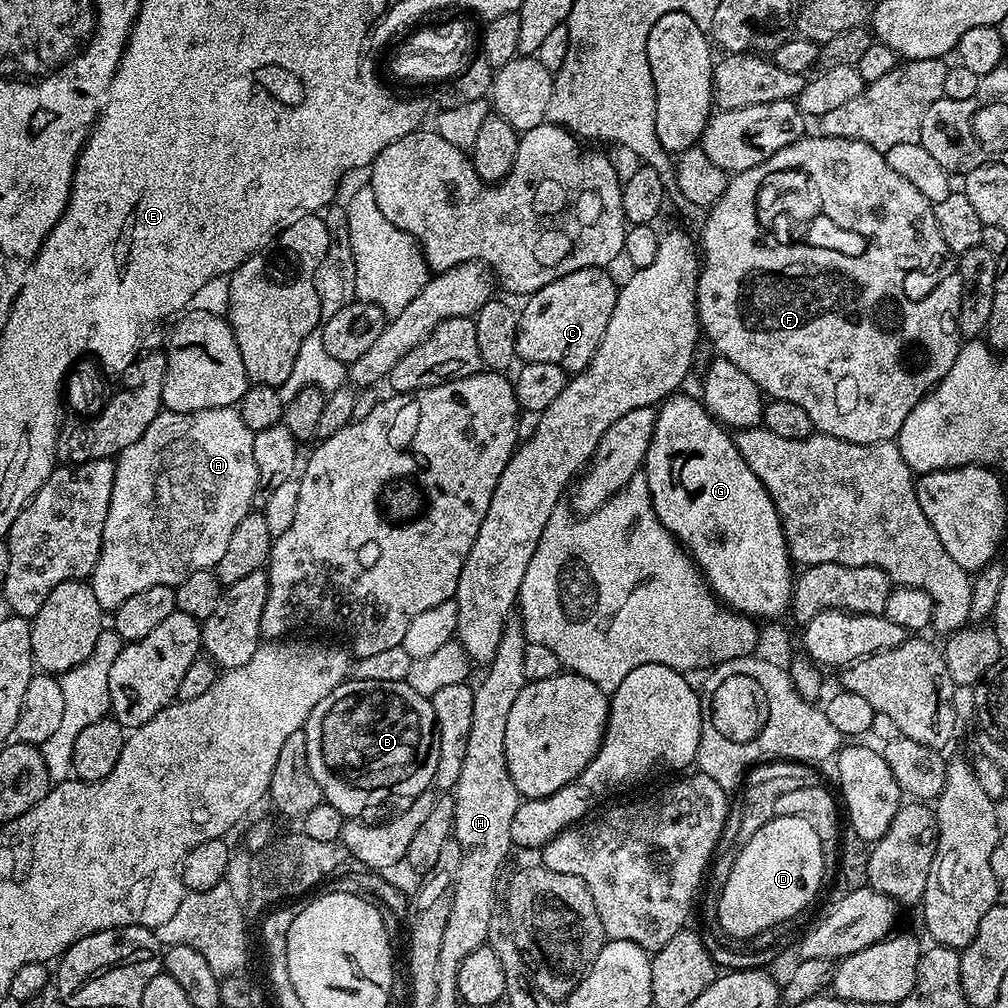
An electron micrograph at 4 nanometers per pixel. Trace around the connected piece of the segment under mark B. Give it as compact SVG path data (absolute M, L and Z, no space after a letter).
M349 678L334 690L330 690L330 694L326 694L326 698L322 698L322 702L318 702L318 706L314 706L314 710L310 710L308 721L304 723L302 731L306 738L306 758L310 762L310 774L314 774L314 782L318 782L323 803L334 806L334 810L341 812L345 818L363 817L365 815L363 812L367 808L372 808L375 804L390 799L391 796L411 798L427 792L433 787L432 779L434 778L434 770L438 766L438 758L434 751L436 719L434 718L432 702L429 697L410 690L410 686L405 681L370 682L369 680Z

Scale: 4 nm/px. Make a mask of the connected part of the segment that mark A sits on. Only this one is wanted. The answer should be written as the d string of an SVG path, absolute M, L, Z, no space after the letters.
M235 407L211 408L210 410L198 410L197 412L170 412L162 410L146 426L146 434L134 442L134 446L126 446L119 456L115 457L116 469L114 470L114 482L110 490L110 506L106 514L106 526L102 530L102 550L98 554L98 562L94 566L90 577L90 583L94 590L94 598L98 598L101 609L114 610L126 602L126 598L139 594L140 591L150 586L159 584L178 585L190 574L207 568L215 569L218 562L222 562L222 554L226 554L226 546L230 542L230 534L234 534L234 526L246 518L246 514L253 511L258 488L258 466L254 466L254 434L242 422L239 411Z

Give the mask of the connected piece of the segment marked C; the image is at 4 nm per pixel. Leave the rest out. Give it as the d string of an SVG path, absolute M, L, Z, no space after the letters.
M583 268L574 270L574 274L566 274L550 286L542 286L542 290L533 292L523 301L524 309L519 309L520 325L516 339L516 354L521 361L554 362L569 374L584 371L602 342L602 334L606 334L606 326L610 323L610 314L614 314L614 302L618 291L617 281L612 281L611 271L603 268Z

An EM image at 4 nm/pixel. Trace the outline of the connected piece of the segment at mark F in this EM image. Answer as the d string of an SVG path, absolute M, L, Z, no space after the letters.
M805 134L790 146L786 146L770 158L766 158L766 162L762 162L745 172L735 173L729 179L722 198L718 198L718 202L707 209L705 216L708 217L704 220L704 229L701 230L700 236L698 235L698 248L702 253L702 263L700 265L700 277L696 283L696 313L700 316L703 339L712 343L712 348L716 351L715 355L719 359L734 362L734 366L738 366L738 370L743 370L746 378L750 378L760 387L760 391L765 397L774 400L785 400L786 402L798 402L798 406L802 406L802 410L806 410L806 414L810 414L810 422L816 432L825 432L827 436L842 438L846 442L858 442L859 444L877 444L887 440L895 441L902 430L902 422L906 422L906 414L910 414L910 410L914 410L914 406L918 406L918 402L922 402L922 398L927 396L936 385L940 384L942 378L946 378L950 366L954 366L954 358L958 358L962 343L960 328L956 324L958 322L958 310L962 302L960 265L957 257L946 246L946 242L942 242L942 234L938 234L938 222L936 221L936 210L933 204L911 182L906 182L906 178L902 178L902 174L894 171L890 167L890 162L886 162L884 153L878 151L874 146L850 138Z

